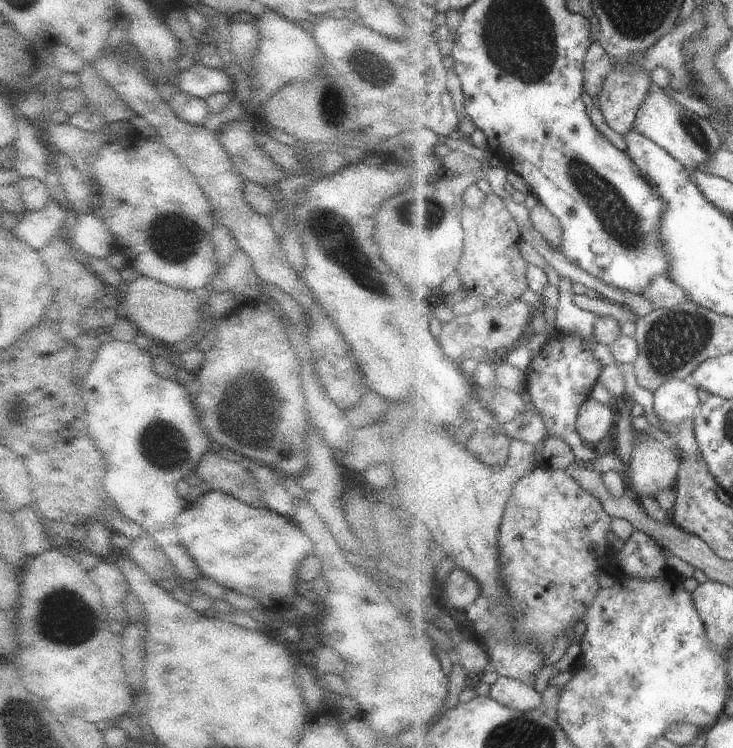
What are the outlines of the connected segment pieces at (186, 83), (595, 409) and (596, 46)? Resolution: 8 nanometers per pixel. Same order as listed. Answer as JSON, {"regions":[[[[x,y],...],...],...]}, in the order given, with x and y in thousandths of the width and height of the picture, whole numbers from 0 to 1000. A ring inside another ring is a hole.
{"regions":[[[[269,83],[247,96],[241,120],[274,132],[282,132],[295,124],[319,126],[319,107],[314,104],[314,95]]],[[[810,531],[797,539],[795,548],[791,549],[787,571],[795,587],[804,594],[816,594],[832,580],[834,570],[840,566],[840,548],[832,541],[824,540]]],[[[812,51],[799,75],[799,126],[810,134],[820,131],[828,104],[842,92],[842,78],[836,76],[823,59]]]]}

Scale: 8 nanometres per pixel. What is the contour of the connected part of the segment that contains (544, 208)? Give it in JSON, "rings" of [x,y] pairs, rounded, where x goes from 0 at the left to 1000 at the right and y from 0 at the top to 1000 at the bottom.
{"rings":[[[735,271],[723,281],[724,297],[730,307],[739,313],[750,332],[767,333],[771,322],[771,302],[765,294],[749,281],[748,274]]]}

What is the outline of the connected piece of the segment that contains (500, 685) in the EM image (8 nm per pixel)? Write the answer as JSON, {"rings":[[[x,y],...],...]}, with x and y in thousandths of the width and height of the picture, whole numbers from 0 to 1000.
{"rings":[[[682,904],[670,917],[667,930],[711,951],[737,948],[737,944],[744,941],[741,926],[734,925],[729,914],[696,905]]]}

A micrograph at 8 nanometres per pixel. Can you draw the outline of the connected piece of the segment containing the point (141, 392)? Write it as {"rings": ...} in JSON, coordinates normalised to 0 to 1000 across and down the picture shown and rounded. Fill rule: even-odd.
{"rings":[[[154,453],[141,459],[112,511],[112,527],[115,527],[117,551],[120,551],[117,561],[123,570],[123,583],[127,591],[134,599],[142,602],[143,612],[147,614],[141,646],[156,676],[161,676],[172,693],[187,698],[201,709],[201,714],[213,722],[251,773],[267,778],[276,767],[262,743],[255,739],[254,731],[247,726],[241,710],[243,691],[259,674],[243,659],[240,650],[246,642],[255,642],[259,636],[267,635],[274,612],[293,595],[278,572],[276,560],[270,556],[265,532],[255,523],[255,517],[243,512],[239,505],[221,505],[213,500],[209,477],[209,471],[192,467],[184,456]],[[205,570],[210,570],[210,586],[207,586],[210,596],[199,599],[194,591],[194,583],[199,572]]]}

